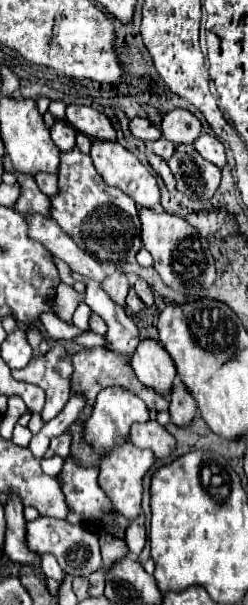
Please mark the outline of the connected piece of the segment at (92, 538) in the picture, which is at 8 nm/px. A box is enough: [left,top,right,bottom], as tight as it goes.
[26,517,102,577]

